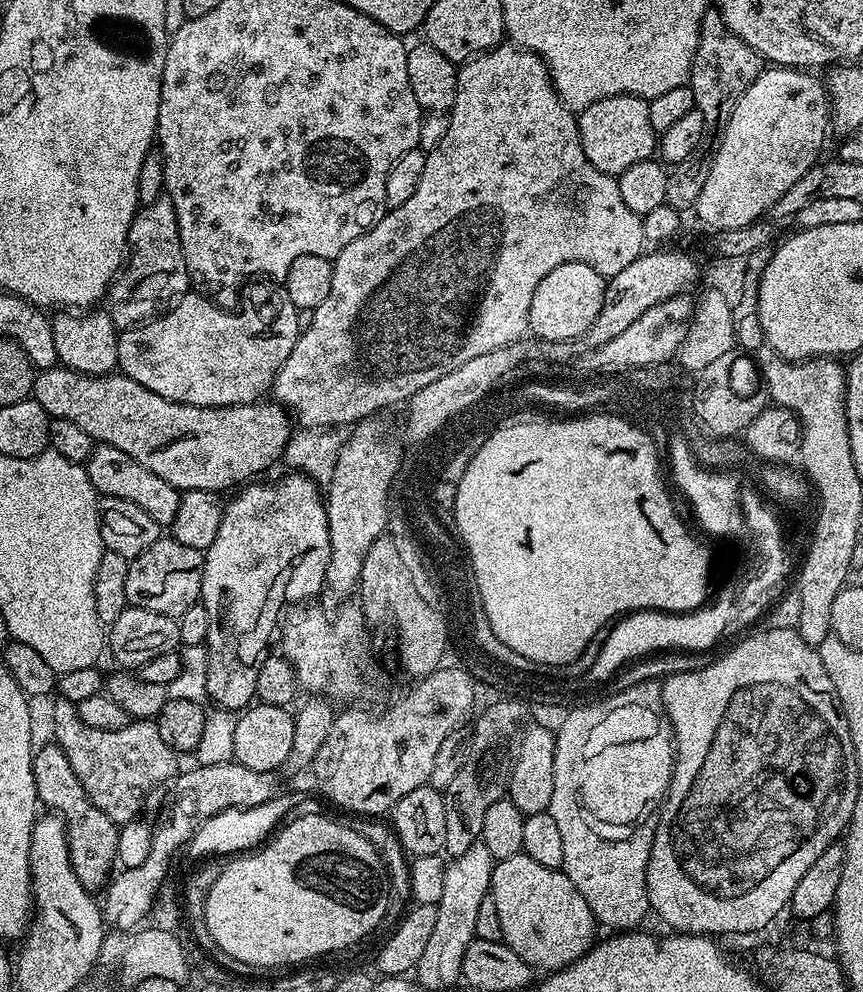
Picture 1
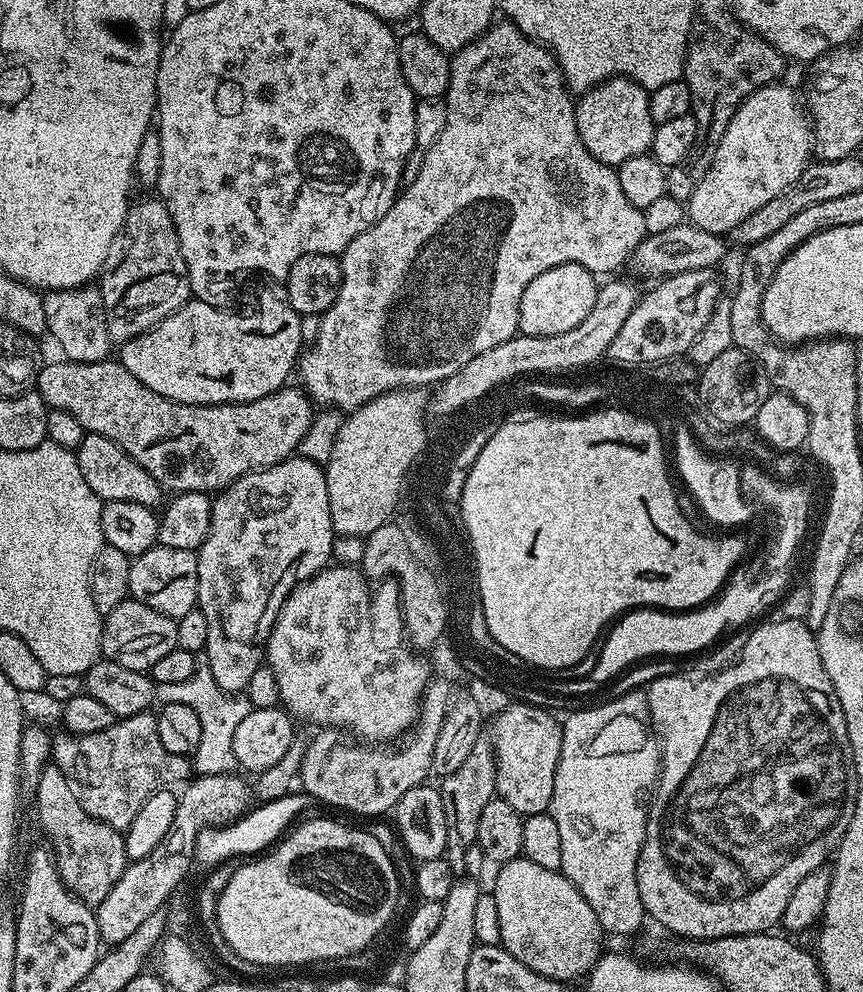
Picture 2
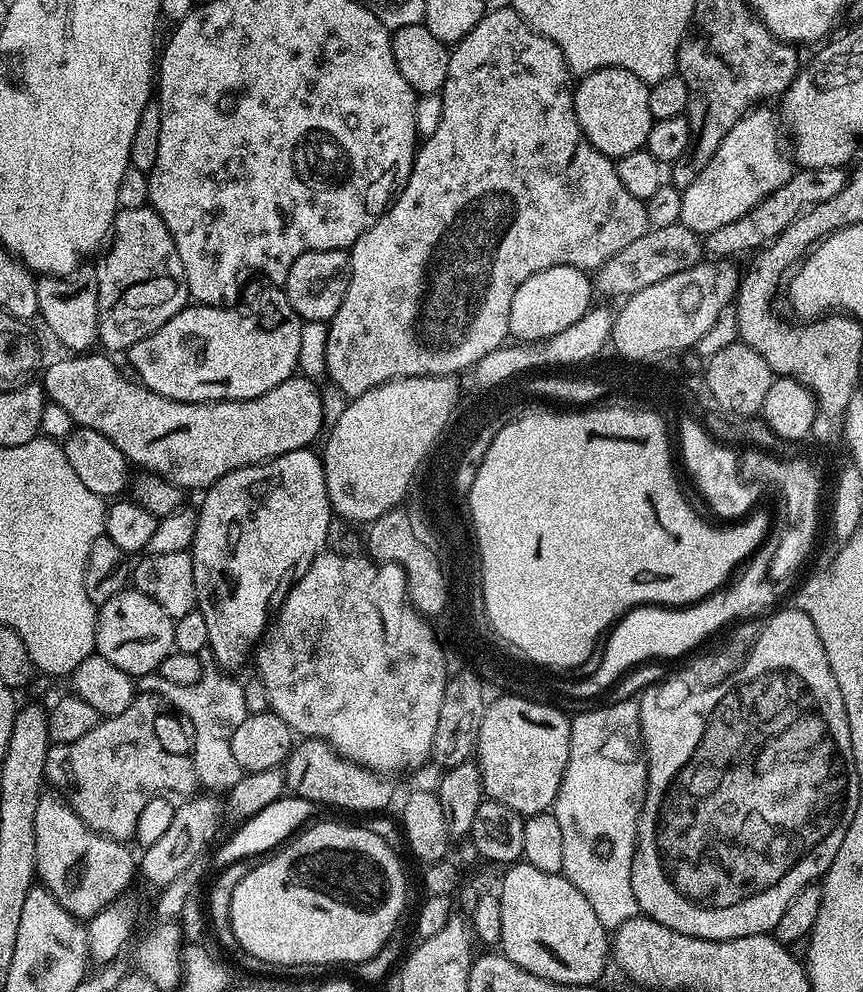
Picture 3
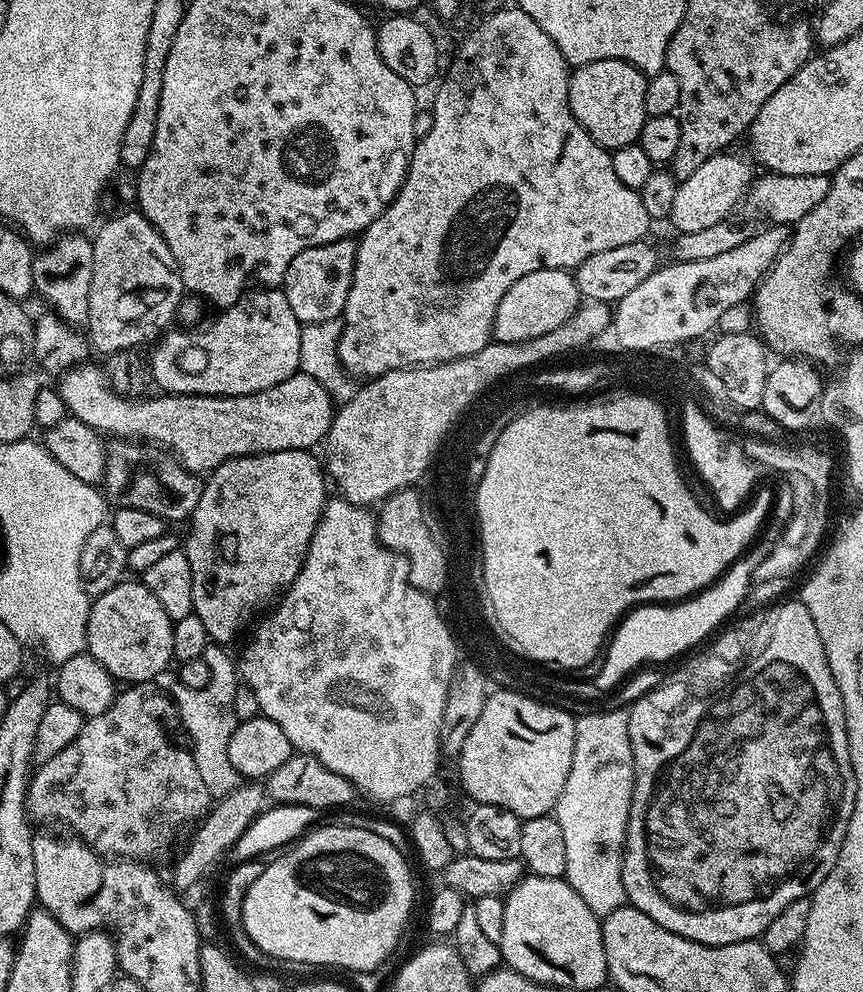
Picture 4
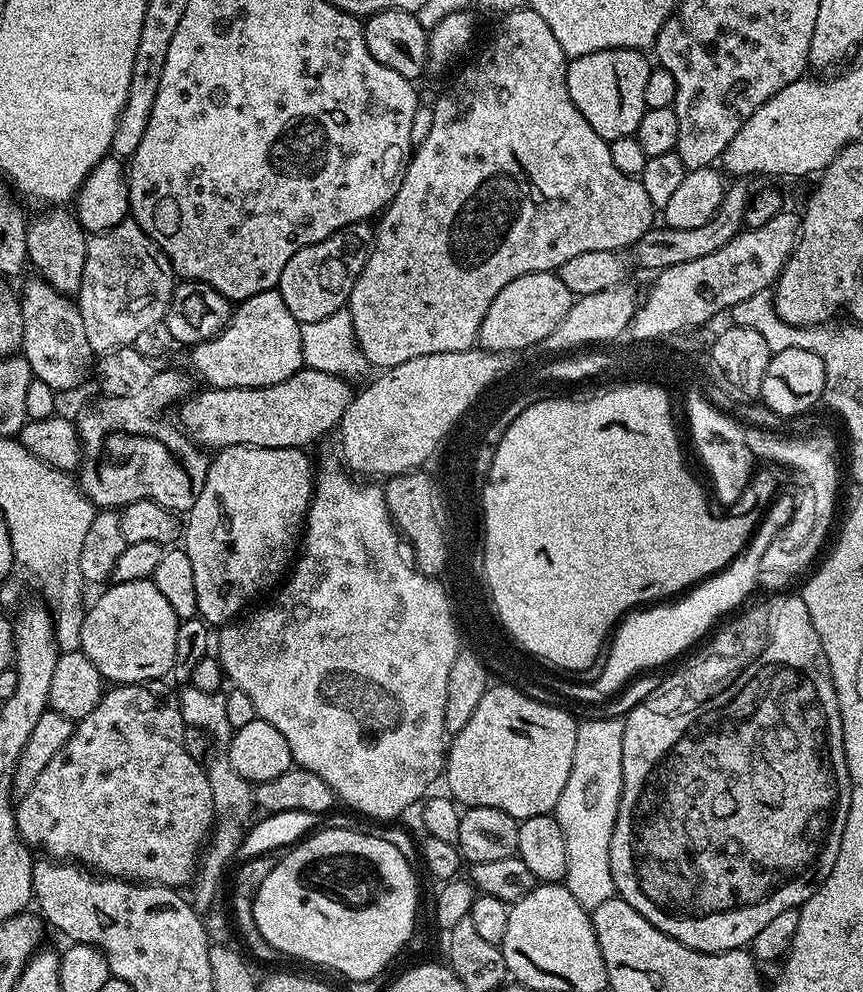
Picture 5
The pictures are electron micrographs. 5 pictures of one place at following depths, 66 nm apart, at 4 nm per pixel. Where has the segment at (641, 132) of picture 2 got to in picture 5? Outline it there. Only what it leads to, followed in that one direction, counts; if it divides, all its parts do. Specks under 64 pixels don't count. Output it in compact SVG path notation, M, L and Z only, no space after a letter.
M607 48L591 52L585 56L577 56L568 60L568 89L574 106L590 122L590 126L606 141L614 141L618 138L635 136L638 130L638 122L642 122L644 113L644 99L642 94L646 91L646 78L650 71L650 63L643 51L635 48Z

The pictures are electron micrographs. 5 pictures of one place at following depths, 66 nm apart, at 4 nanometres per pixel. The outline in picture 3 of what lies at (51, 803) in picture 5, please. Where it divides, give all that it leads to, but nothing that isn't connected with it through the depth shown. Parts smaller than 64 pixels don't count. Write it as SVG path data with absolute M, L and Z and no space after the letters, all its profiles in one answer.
M147 690L141 691L134 698L134 702L130 702L130 706L126 706L126 710L122 710L122 714L101 719L100 724L94 726L94 730L90 730L90 734L82 734L82 738L78 738L78 742L52 744L48 749L48 757L44 763L45 781L47 781L49 785L53 784L53 786L56 787L53 789L58 790L59 795L67 800L70 807L78 814L78 818L82 818L82 822L86 822L86 826L90 826L95 832L101 832L103 836L109 836L111 840L118 840L121 842L131 841L131 836L135 834L136 827L140 824L140 815L143 814L144 807L146 807L159 792L188 792L184 794L192 794L197 791L196 771L192 765L192 757L183 756L182 754L169 754L168 751L162 750L161 744L158 743L158 734L154 734L154 718L159 716L161 711L161 697Z

